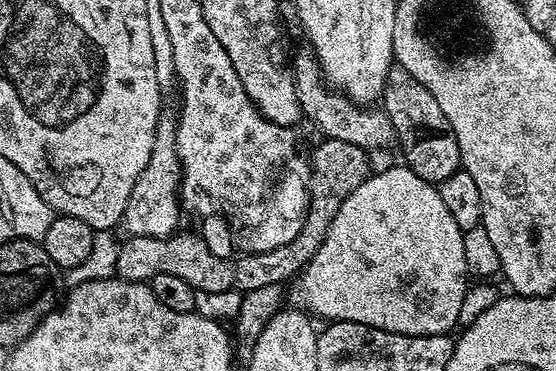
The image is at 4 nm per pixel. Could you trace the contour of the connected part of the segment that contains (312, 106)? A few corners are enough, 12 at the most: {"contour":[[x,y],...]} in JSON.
{"contour":[[311,51],[290,64],[303,119],[324,138],[365,150],[393,147],[379,107],[326,87]]}

